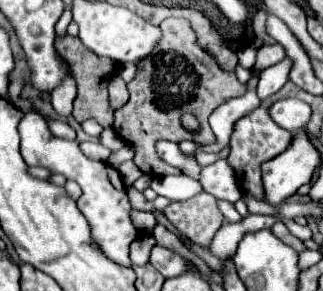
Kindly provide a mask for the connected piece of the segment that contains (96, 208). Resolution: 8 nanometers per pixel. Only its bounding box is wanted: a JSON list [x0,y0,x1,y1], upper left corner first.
[20,113,136,267]

